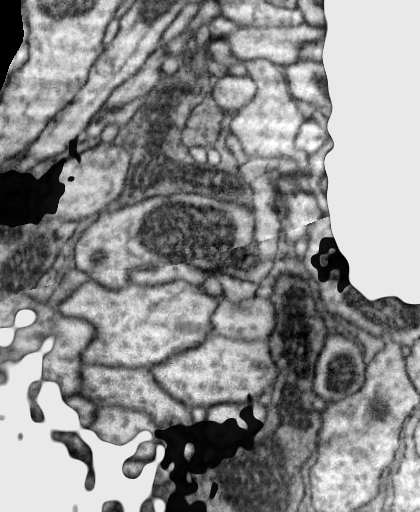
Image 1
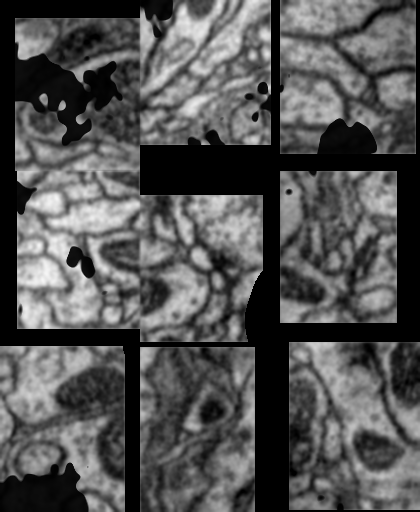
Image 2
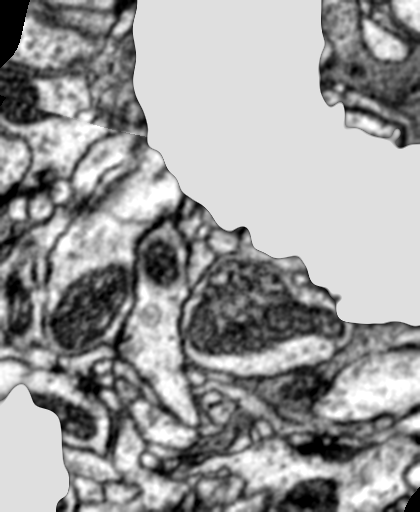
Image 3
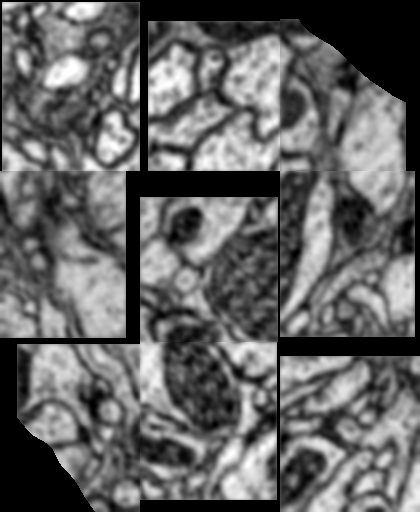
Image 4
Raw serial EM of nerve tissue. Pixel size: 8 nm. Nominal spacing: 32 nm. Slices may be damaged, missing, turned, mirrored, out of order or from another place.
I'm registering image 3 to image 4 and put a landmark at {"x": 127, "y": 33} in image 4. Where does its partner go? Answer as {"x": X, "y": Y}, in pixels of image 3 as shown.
{"x": 373, "y": 91}

